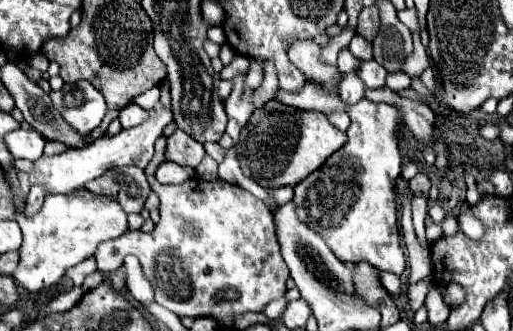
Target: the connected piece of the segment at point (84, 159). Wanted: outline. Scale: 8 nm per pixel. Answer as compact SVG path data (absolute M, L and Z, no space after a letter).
M157 104L155 110L149 110L149 120L141 126L135 126L131 130L121 130L115 136L101 136L97 140L93 140L91 144L77 148L77 150L67 150L59 156L51 156L51 158L39 158L35 162L35 172L31 172L31 184L39 182L45 188L45 194L69 194L79 190L81 186L85 186L85 182L99 178L101 174L105 174L105 170L115 168L115 166L139 166L145 168L149 164L149 160L153 158L153 144L159 136L163 136L163 128L173 120L173 112L163 108L161 104Z

